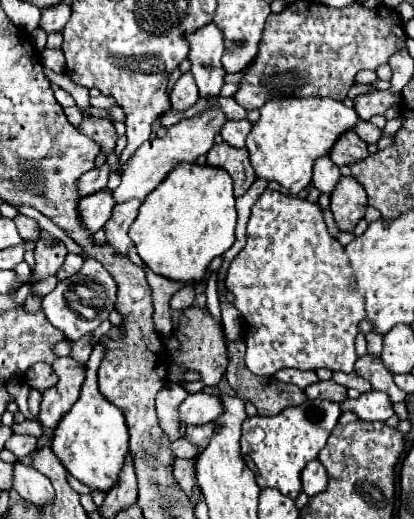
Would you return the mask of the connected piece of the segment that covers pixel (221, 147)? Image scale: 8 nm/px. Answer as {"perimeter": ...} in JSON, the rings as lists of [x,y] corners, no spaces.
{"perimeter":[[[214,144],[208,152],[208,166],[222,168],[232,176],[236,198],[246,194],[246,190],[256,180],[256,174],[252,174],[252,166],[248,164],[248,150],[246,148],[232,148],[228,144]]]}

